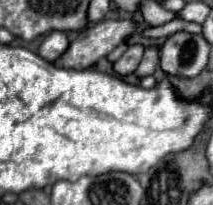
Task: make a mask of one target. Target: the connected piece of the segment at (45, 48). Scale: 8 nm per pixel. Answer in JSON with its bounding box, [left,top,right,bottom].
[38,31,68,61]

